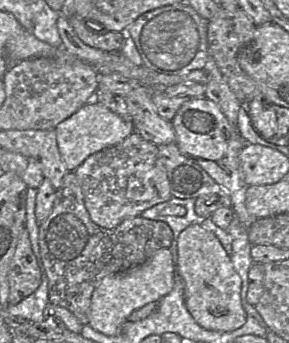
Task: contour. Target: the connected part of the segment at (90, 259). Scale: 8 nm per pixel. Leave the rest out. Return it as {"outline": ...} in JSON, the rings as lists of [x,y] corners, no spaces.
{"outline":[[[74,171],[67,172],[62,179],[61,186],[55,191],[55,200],[50,215],[39,225],[40,256],[48,278],[49,303],[66,308],[82,325],[87,325],[92,293],[101,279],[109,274],[143,264],[156,251],[170,248],[172,240],[173,232],[167,223],[141,216],[125,219],[112,229],[96,225],[86,210],[82,190]]]}

